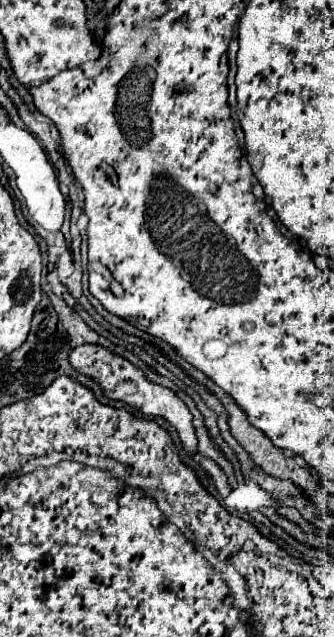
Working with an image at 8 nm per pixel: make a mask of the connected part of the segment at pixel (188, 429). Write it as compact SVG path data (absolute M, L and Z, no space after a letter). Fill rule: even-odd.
M80 345L68 355L68 361L78 373L94 379L108 399L122 401L122 403L136 407L138 411L142 411L144 415L150 415L150 417L164 417L178 431L178 437L180 437L186 453L188 455L198 453L196 435L194 435L194 427L192 427L192 415L186 409L186 405L176 397L176 393L172 393L170 389L164 389L160 385L148 383L140 369L136 369L132 363L128 363L122 357L114 357L108 349L104 349L100 345Z

